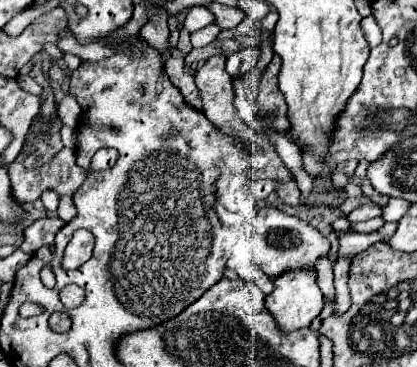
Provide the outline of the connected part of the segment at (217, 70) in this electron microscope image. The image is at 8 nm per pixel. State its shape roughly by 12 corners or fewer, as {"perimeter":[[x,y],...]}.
{"perimeter":[[216,54],[194,76],[216,128],[242,143],[256,133],[236,112],[226,56]]}

